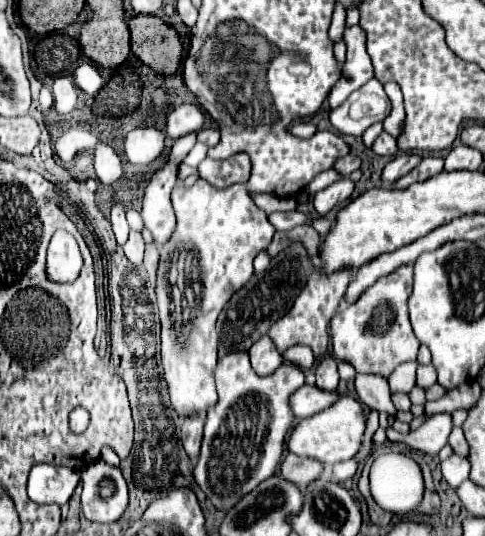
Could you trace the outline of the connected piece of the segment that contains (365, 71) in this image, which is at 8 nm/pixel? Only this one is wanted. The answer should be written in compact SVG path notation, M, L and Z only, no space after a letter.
M360 26L346 30L344 40L348 46L348 54L346 54L346 62L342 68L342 78L330 90L330 108L340 106L354 90L364 86L374 76L370 58L364 48L364 34Z

